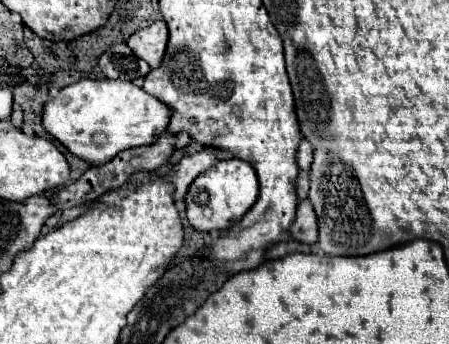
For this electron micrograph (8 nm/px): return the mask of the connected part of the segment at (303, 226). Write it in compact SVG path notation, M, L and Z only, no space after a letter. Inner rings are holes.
M305 198L297 204L297 218L291 226L291 238L297 242L313 244L313 242L317 242L317 236L319 236L317 216L315 216L313 204L309 202L309 198Z

